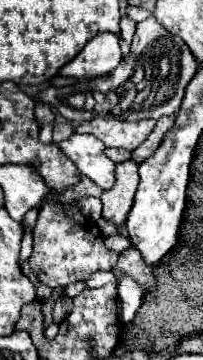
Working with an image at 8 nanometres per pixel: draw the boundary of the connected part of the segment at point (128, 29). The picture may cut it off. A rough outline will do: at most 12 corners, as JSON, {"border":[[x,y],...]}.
{"border":[[122,16],[120,30],[122,40],[130,44],[136,22]]}

